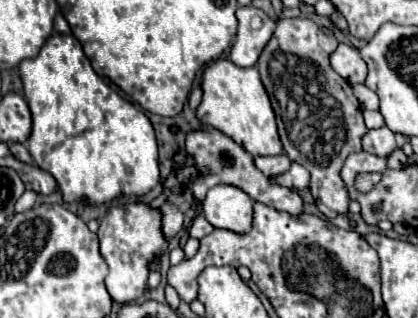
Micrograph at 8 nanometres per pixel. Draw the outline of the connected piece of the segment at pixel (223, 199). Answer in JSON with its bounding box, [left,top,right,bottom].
[202,185,252,233]

